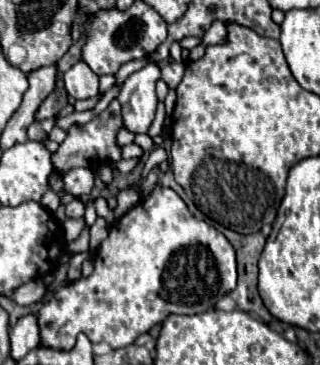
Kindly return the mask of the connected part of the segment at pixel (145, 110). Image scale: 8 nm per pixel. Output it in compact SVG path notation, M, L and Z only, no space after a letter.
M147 65L133 73L121 87L117 99L123 111L123 125L133 133L147 133L157 109L155 85L161 79L159 65Z

